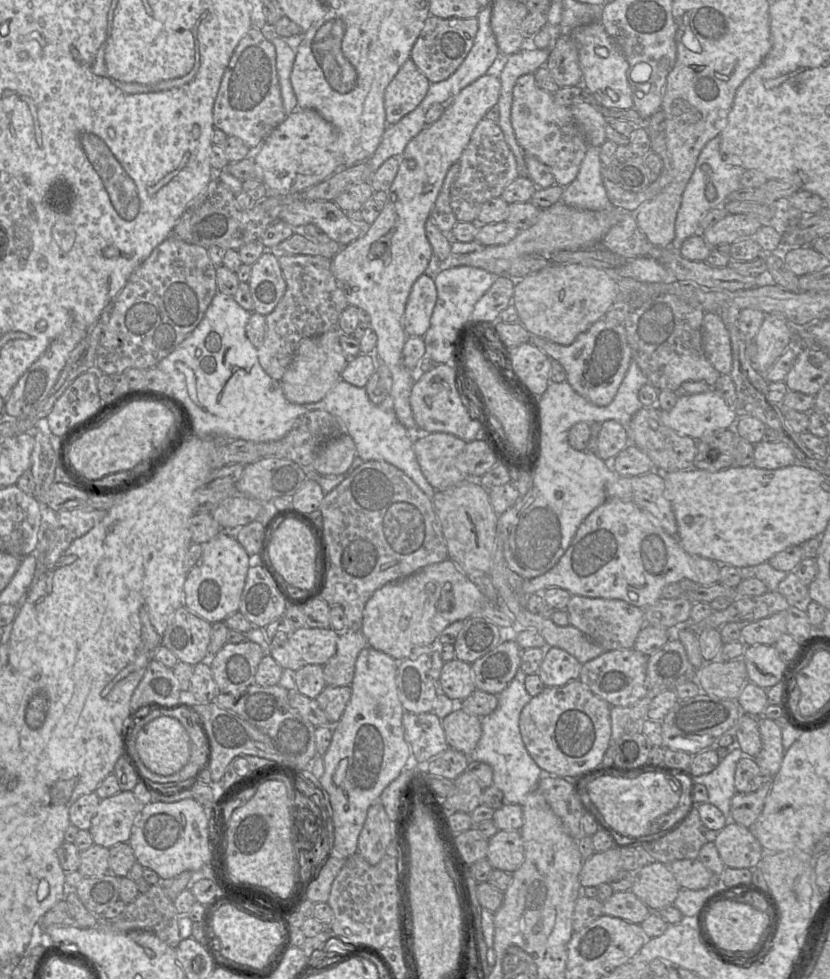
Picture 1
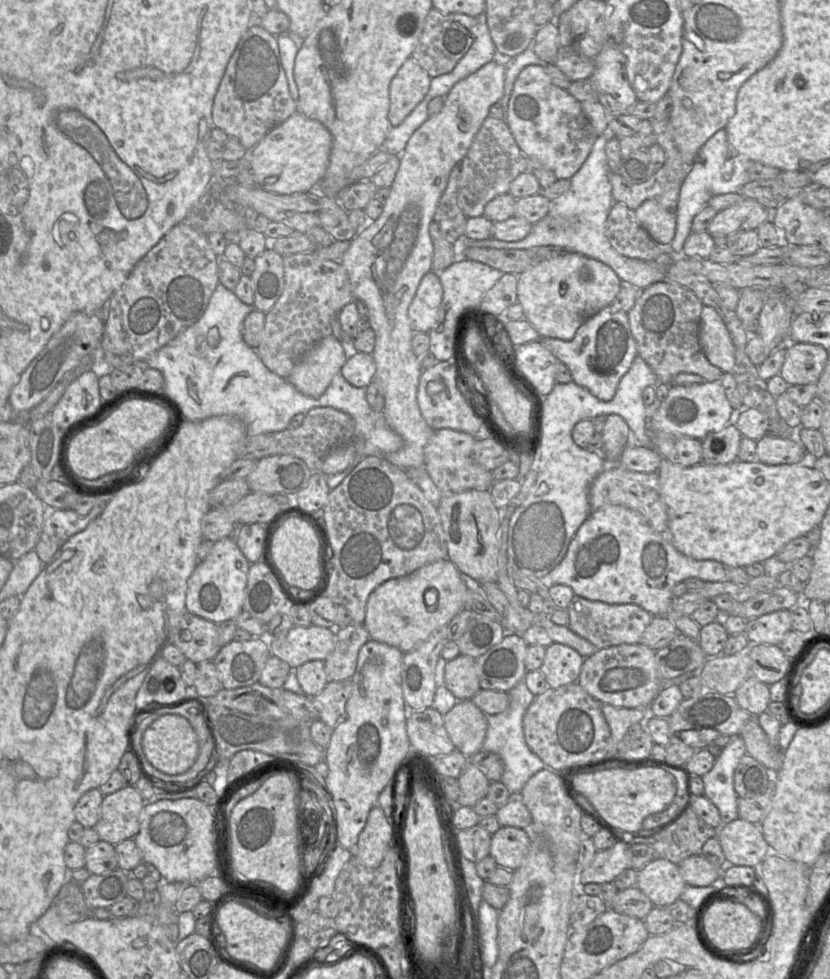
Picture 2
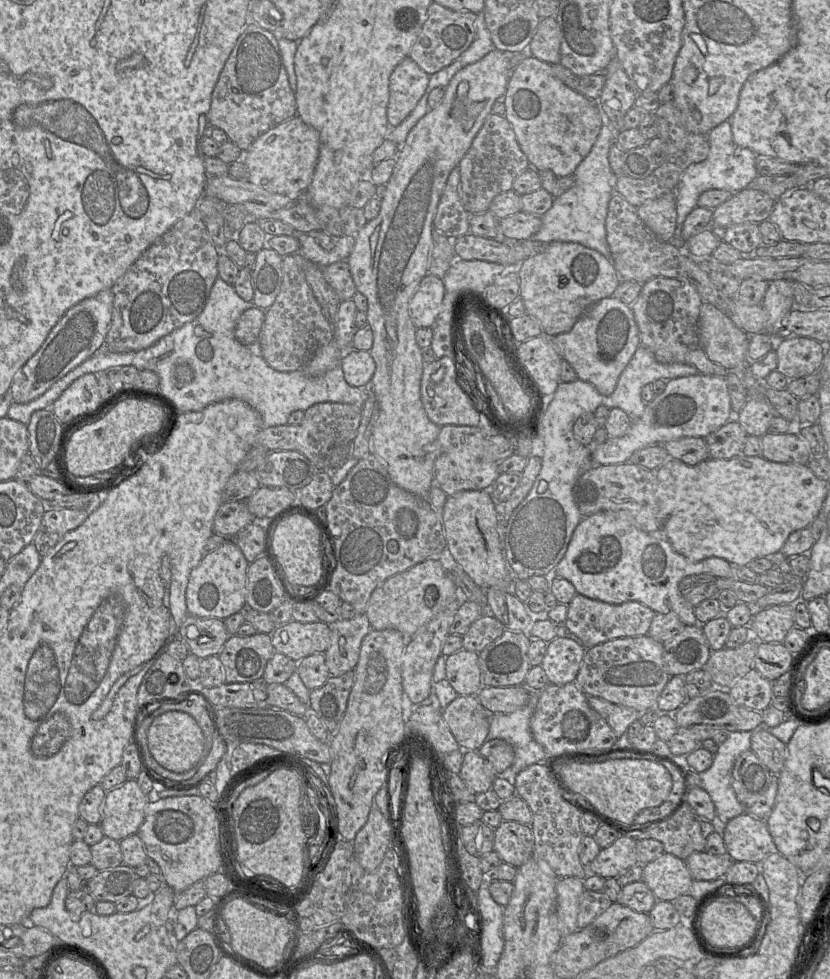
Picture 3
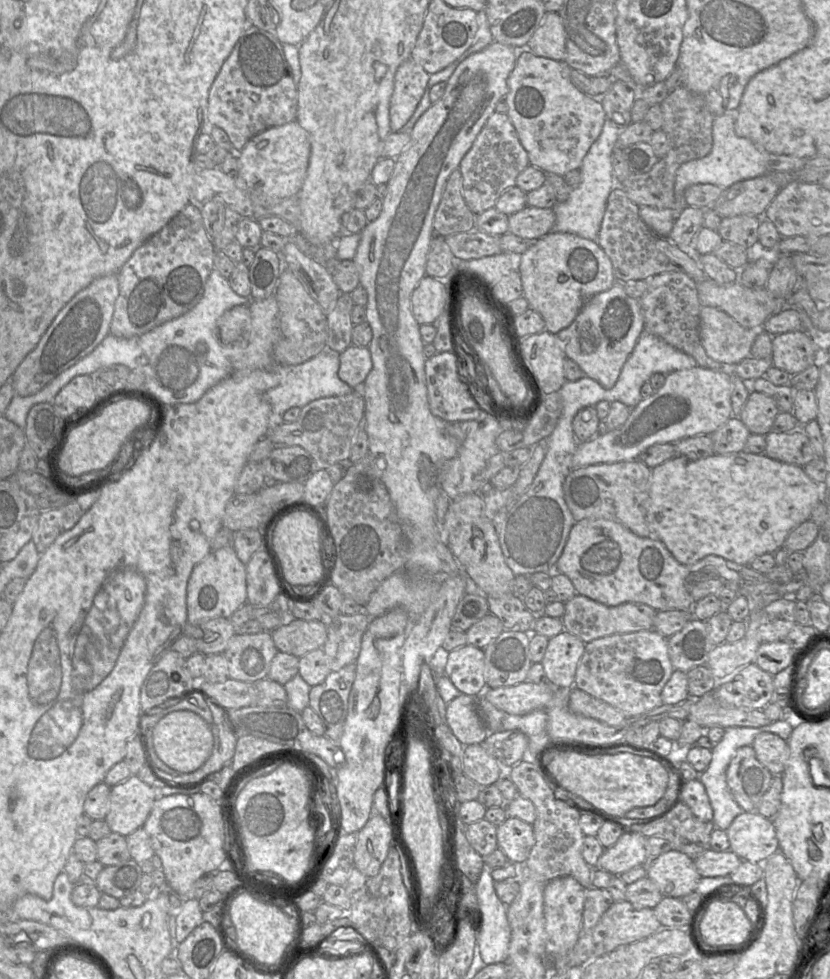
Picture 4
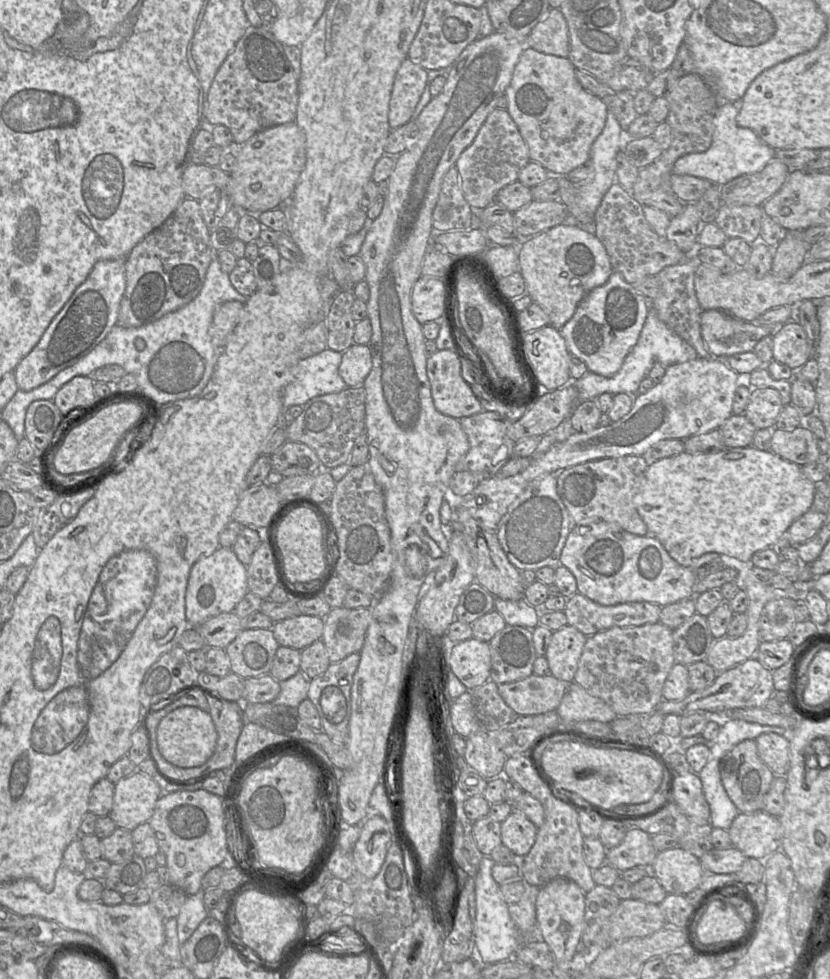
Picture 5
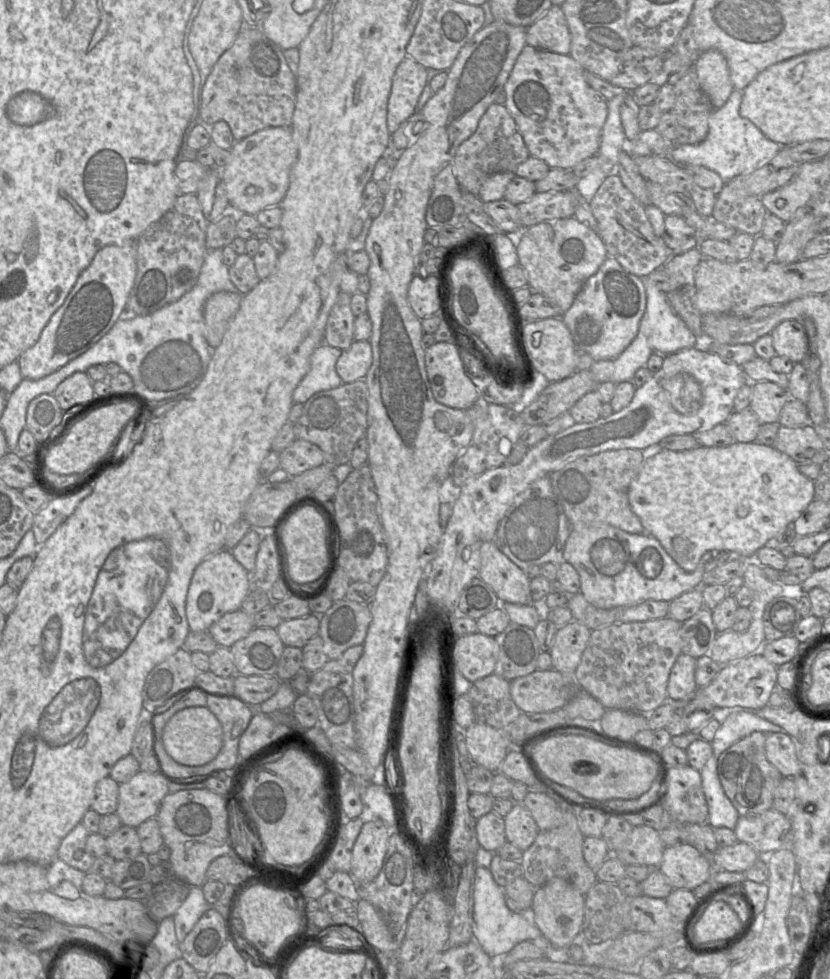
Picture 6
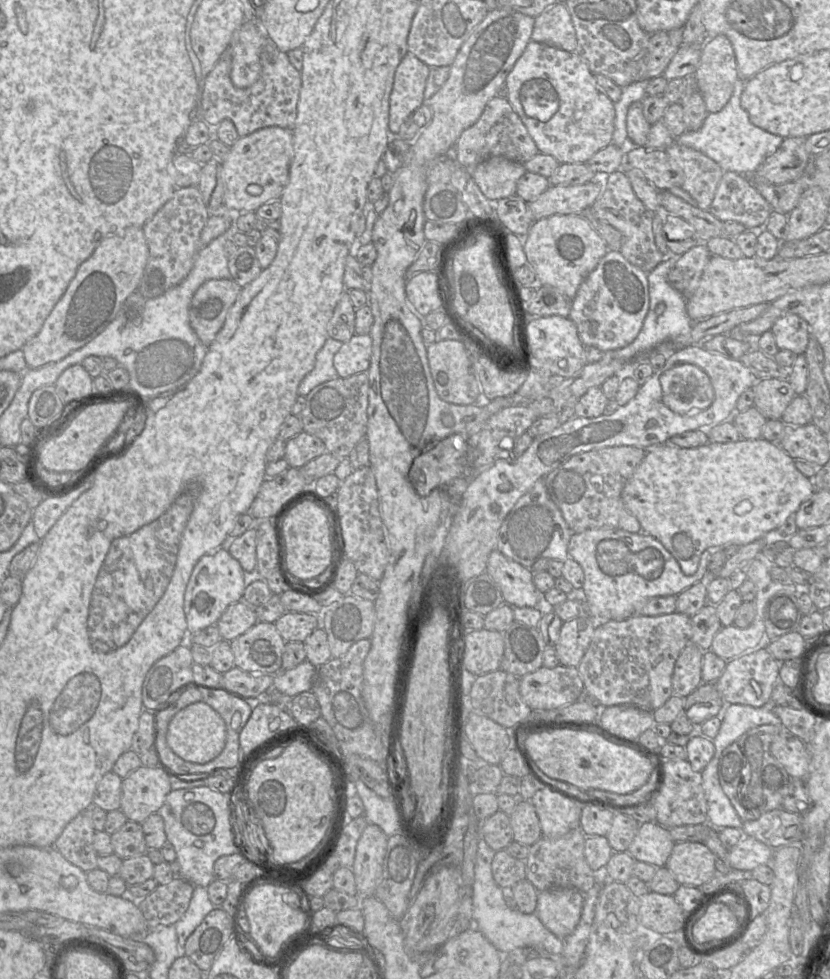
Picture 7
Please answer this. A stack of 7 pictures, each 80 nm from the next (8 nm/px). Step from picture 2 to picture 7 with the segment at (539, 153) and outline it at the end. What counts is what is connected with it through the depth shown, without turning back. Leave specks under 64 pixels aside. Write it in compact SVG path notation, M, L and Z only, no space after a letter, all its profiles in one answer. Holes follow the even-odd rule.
M530 40L523 54L514 64L505 82L508 88L508 101L519 115L529 135L535 142L539 153L553 156L560 164L586 163L595 153L611 144L614 132L615 109L614 103L597 85L595 75L589 70L587 64L576 52L568 52L549 44Z

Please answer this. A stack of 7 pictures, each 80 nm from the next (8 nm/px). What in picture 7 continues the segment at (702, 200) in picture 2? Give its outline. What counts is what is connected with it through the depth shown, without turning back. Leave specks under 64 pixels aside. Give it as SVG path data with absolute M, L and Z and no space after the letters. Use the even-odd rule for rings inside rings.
M738 78L727 104L716 113L709 113L697 131L686 131L678 138L678 144L698 150L719 164L725 171L752 175L780 146L781 136L769 133L749 120L748 113L741 106L741 95L746 81Z

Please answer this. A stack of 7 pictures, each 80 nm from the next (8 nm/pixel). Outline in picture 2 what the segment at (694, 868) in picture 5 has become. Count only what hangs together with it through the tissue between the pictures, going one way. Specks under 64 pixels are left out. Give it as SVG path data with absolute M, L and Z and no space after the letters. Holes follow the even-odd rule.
M657 857L638 870L636 887L654 906L666 907L680 899L686 883L678 864Z

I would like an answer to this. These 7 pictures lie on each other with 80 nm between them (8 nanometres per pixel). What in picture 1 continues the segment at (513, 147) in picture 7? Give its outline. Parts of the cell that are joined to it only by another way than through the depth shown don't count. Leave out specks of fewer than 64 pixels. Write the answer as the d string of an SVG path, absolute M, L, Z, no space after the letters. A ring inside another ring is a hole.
M483 118L474 129L460 160L460 171L451 186L450 204L458 222L476 222L481 206L501 196L512 181L519 177L514 154L505 141L498 123Z

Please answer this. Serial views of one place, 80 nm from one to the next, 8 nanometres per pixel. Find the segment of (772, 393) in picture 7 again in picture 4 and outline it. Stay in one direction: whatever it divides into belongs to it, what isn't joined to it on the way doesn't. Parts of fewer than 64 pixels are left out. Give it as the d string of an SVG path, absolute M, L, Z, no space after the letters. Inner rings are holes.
M751 391L739 418L752 434L767 435L779 413L779 408L771 396Z

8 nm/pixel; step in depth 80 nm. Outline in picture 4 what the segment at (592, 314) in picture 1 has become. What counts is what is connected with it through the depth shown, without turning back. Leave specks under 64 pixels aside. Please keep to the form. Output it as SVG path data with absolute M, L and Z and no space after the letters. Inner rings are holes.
M549 232L539 238L521 255L519 274L523 297L528 301L529 308L543 317L545 329L554 335L567 328L593 296L609 290L617 281L611 260L599 244L570 233Z

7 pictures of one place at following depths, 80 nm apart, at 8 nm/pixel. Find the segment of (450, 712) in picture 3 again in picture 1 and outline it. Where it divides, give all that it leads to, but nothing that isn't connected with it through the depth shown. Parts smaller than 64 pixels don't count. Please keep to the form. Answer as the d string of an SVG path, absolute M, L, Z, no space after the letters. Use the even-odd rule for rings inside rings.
M457 705L441 723L449 748L469 756L482 734L481 717L469 714Z

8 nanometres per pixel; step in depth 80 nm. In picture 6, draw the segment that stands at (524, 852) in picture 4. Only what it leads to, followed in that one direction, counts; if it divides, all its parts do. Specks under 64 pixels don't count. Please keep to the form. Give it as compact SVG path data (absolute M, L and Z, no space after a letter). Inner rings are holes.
M515 803L504 817L506 841L522 851L535 841L540 830L530 811L522 804Z

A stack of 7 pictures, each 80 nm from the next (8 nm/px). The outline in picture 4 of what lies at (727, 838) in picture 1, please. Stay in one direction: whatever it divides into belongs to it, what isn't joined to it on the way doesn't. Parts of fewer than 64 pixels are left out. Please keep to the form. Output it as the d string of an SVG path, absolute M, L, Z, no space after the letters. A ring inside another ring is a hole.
M756 811L738 815L726 830L730 850L742 861L763 864L779 851L773 820Z

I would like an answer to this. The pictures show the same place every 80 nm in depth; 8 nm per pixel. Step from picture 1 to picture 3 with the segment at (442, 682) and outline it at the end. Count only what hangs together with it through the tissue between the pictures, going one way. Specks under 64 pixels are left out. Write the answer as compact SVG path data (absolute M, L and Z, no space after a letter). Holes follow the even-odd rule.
M461 649L445 658L446 679L458 695L476 695L483 687L478 654Z

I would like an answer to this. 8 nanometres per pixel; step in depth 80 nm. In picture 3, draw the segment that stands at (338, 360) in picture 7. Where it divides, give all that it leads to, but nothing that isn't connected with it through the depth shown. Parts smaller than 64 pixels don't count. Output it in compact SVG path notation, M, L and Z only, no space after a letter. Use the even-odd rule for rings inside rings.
M349 349L342 351L340 364L346 382L355 387L368 388L376 365L369 351Z

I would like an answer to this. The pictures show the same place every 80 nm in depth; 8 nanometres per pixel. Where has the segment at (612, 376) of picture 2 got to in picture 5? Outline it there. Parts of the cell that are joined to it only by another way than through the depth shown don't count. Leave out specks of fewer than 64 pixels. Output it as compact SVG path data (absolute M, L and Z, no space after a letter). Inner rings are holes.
M613 271L608 281L590 291L578 305L572 318L559 330L564 338L569 353L580 359L588 371L611 377L616 374L630 350L638 341L650 308L649 301L635 291L632 284L626 282L622 275Z

